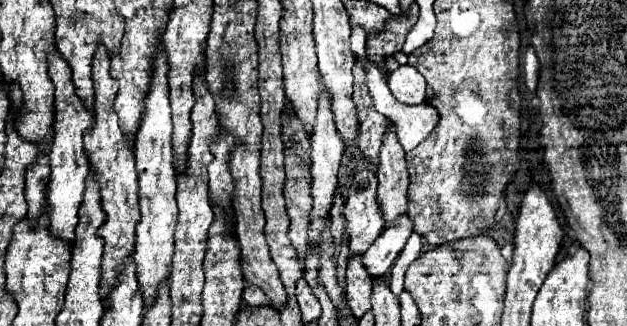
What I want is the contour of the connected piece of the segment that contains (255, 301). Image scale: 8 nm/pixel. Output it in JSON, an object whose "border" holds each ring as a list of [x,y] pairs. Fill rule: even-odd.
{"border":[[[251,285],[243,291],[243,299],[251,307],[271,307],[271,301],[267,301],[267,295],[257,289],[257,285]]]}

